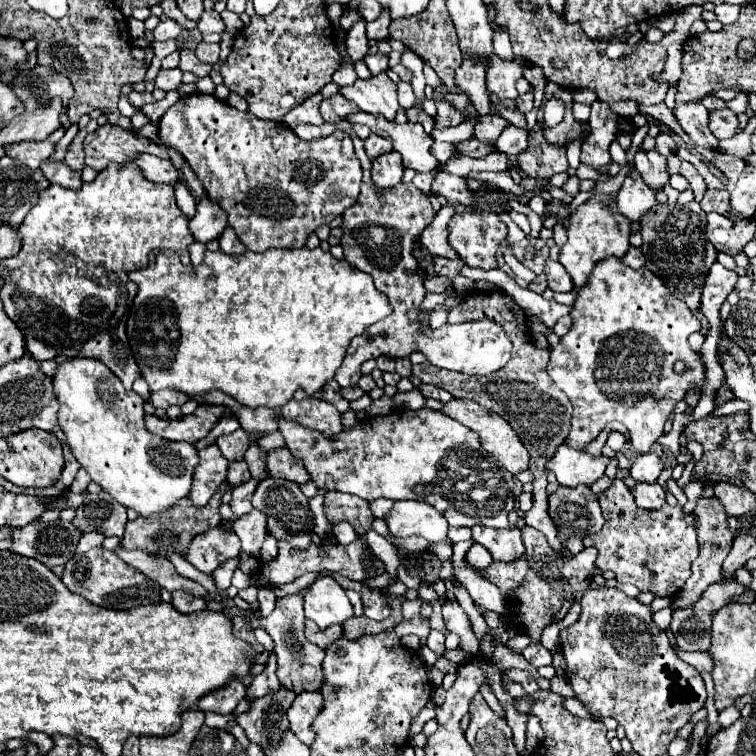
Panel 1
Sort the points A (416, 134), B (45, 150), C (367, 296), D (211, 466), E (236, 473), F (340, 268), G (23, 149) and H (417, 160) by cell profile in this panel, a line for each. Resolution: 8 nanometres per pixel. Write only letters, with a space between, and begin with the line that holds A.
A H
B G
C F
D
E

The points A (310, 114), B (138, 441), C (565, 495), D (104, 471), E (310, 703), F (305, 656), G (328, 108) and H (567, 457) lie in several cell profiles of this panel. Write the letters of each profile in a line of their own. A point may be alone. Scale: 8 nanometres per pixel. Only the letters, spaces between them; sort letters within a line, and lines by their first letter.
A
B D
C
E
F
G
H

